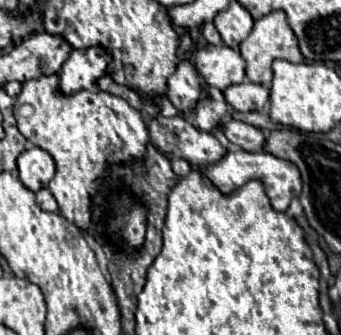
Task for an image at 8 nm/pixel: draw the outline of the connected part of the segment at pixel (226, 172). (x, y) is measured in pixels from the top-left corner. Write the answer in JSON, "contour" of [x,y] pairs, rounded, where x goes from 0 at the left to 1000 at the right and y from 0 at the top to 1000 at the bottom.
{"contour":[[[695,448],[695,454],[666,454],[636,490],[613,496],[595,507],[601,525],[660,579],[672,579],[677,567],[701,561],[707,549],[718,549],[724,537],[736,531],[754,531],[771,543],[777,555],[777,573],[795,597],[795,615],[812,627],[812,633],[836,633],[853,609],[859,591],[871,591],[883,579],[883,519],[871,507],[871,496],[859,496],[859,484],[848,478],[830,478],[830,472],[812,472],[789,454],[718,454],[718,448]]]}

